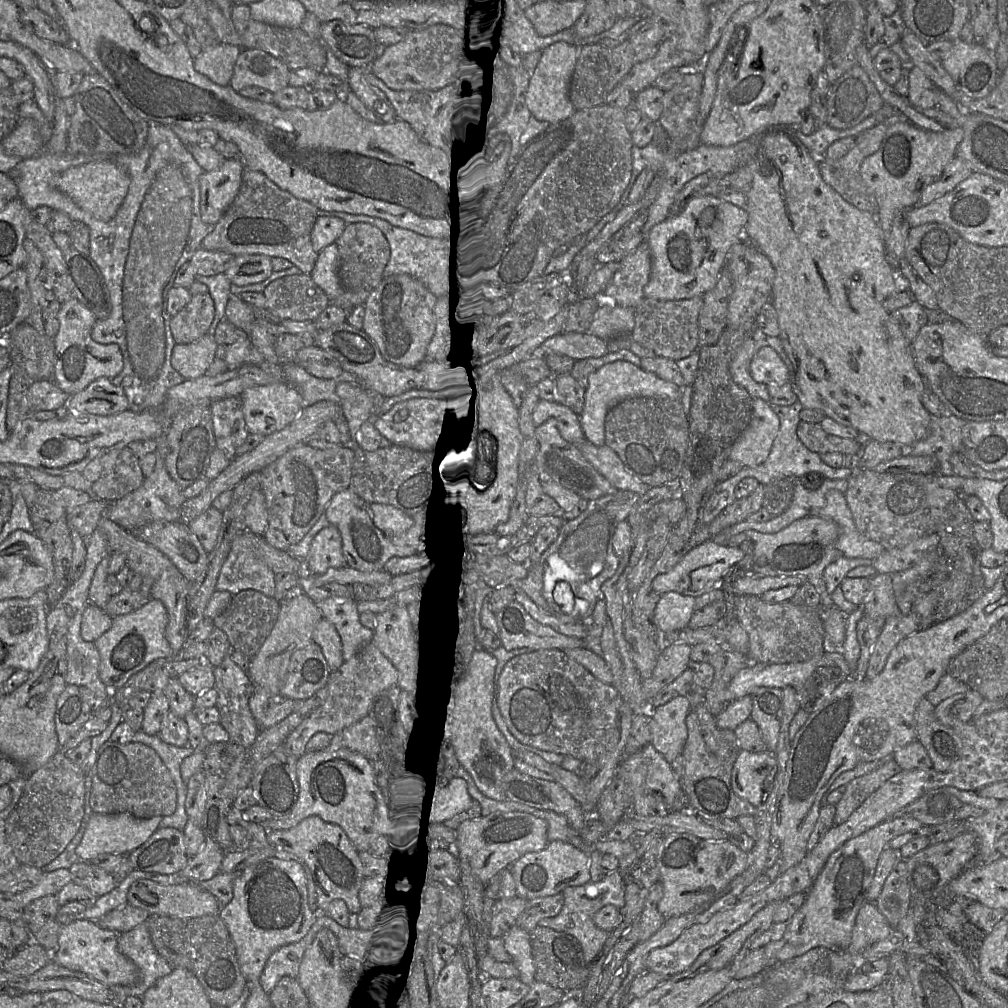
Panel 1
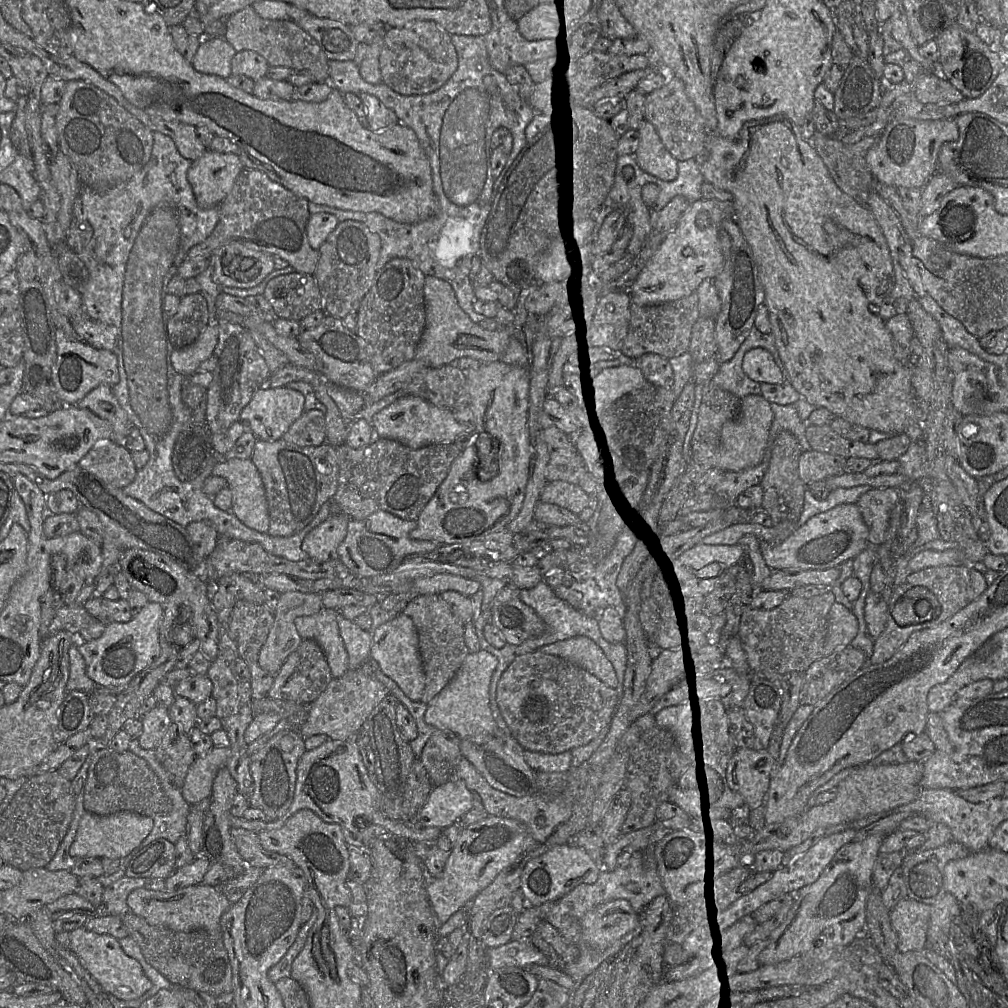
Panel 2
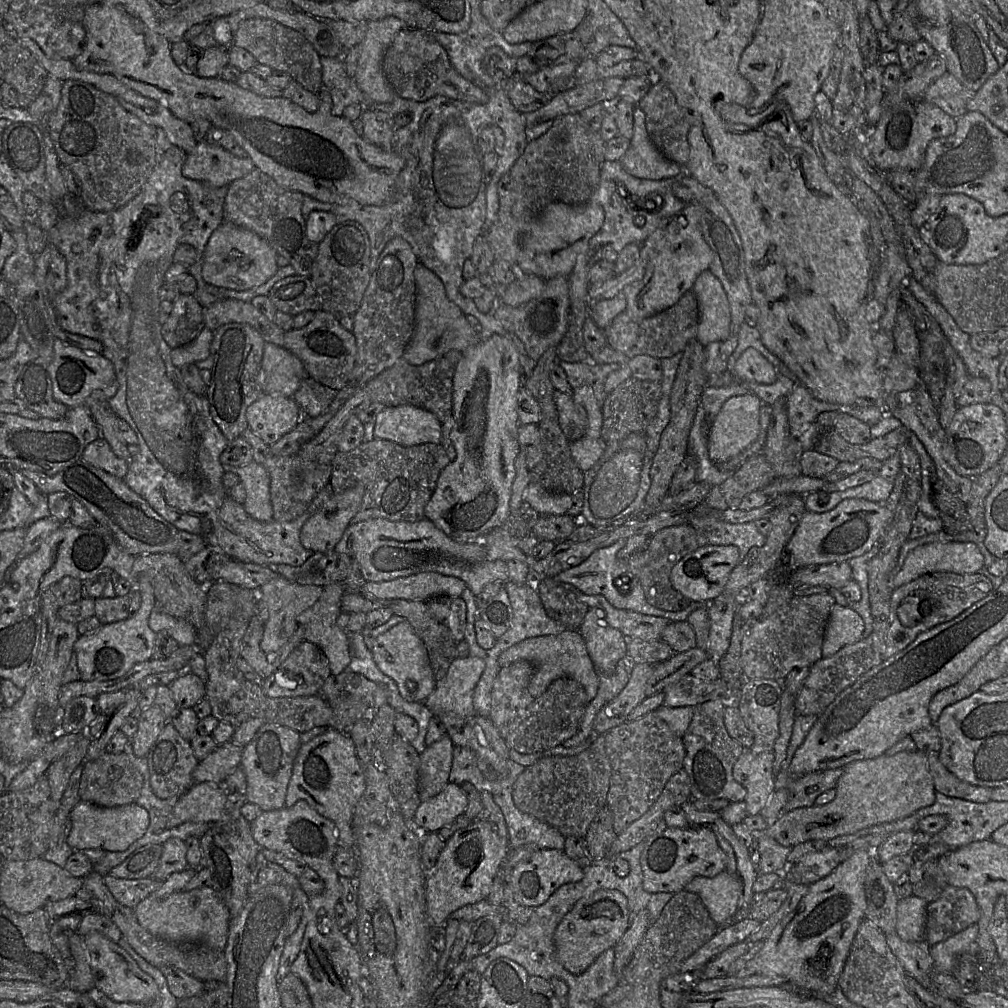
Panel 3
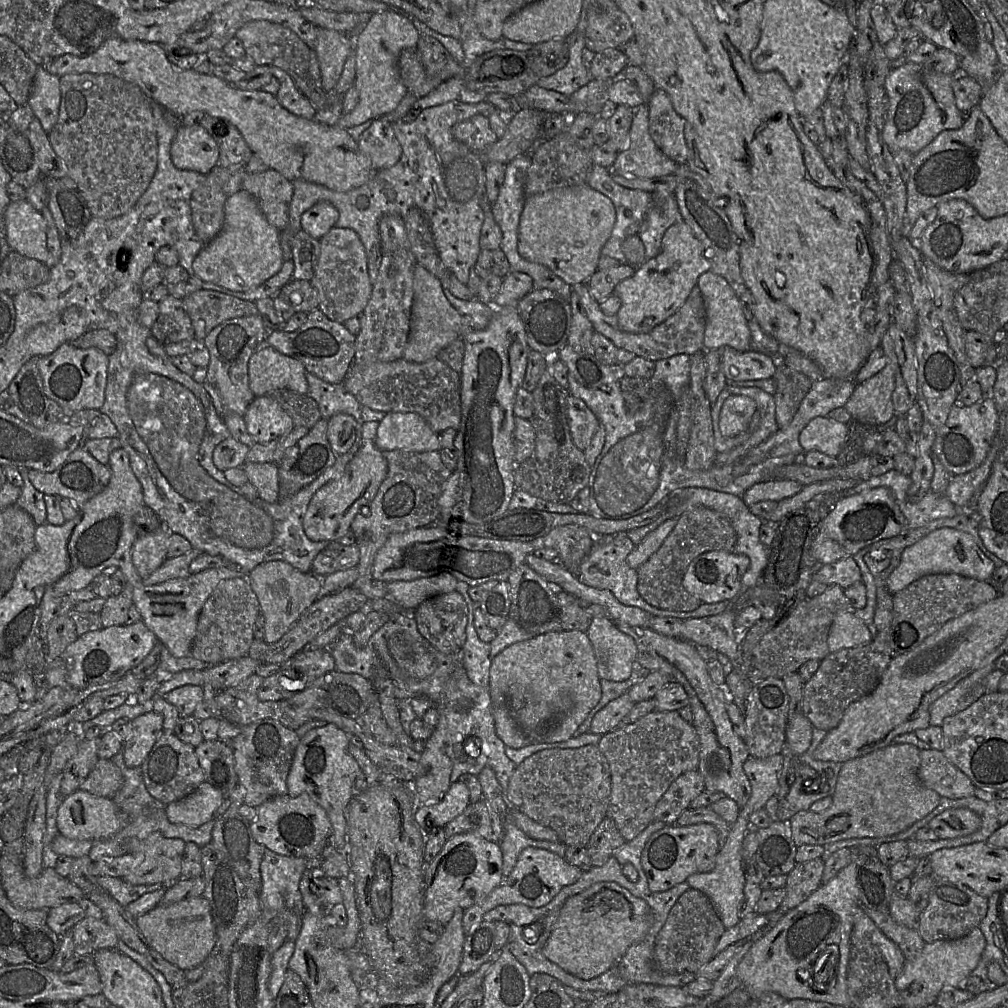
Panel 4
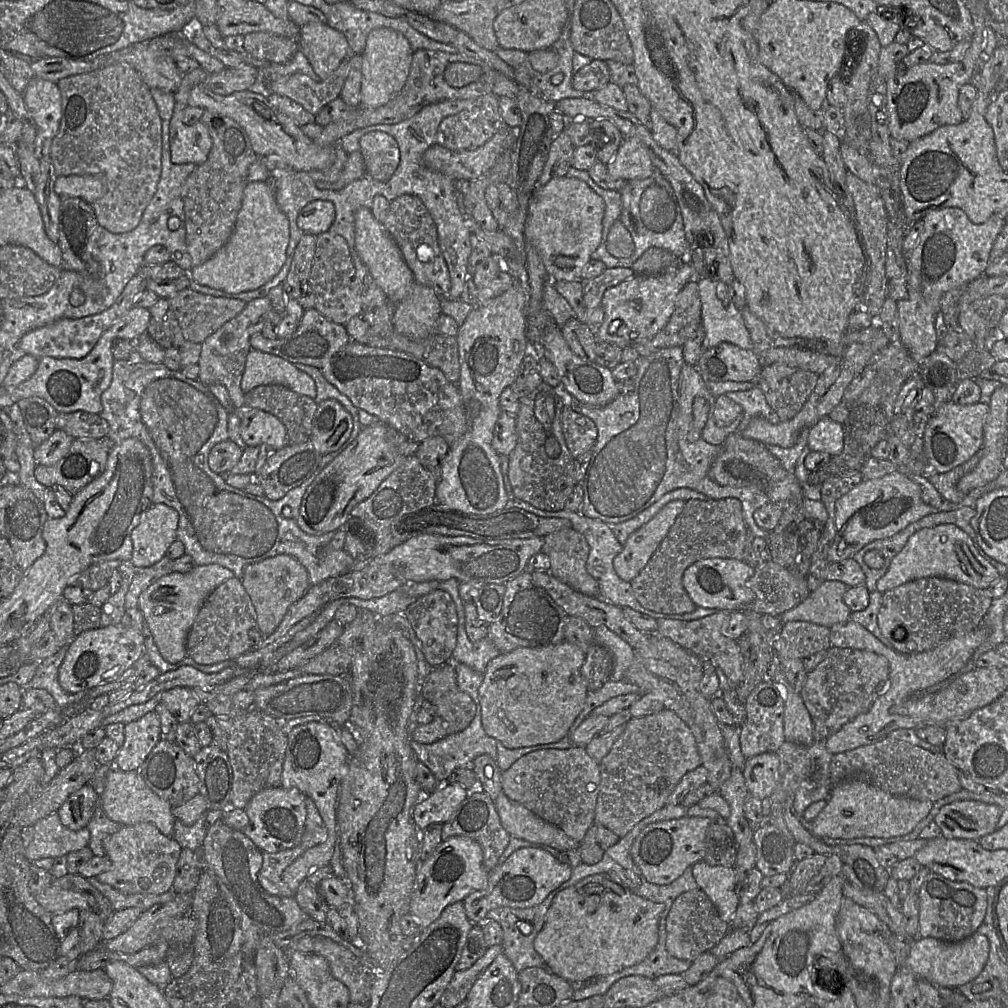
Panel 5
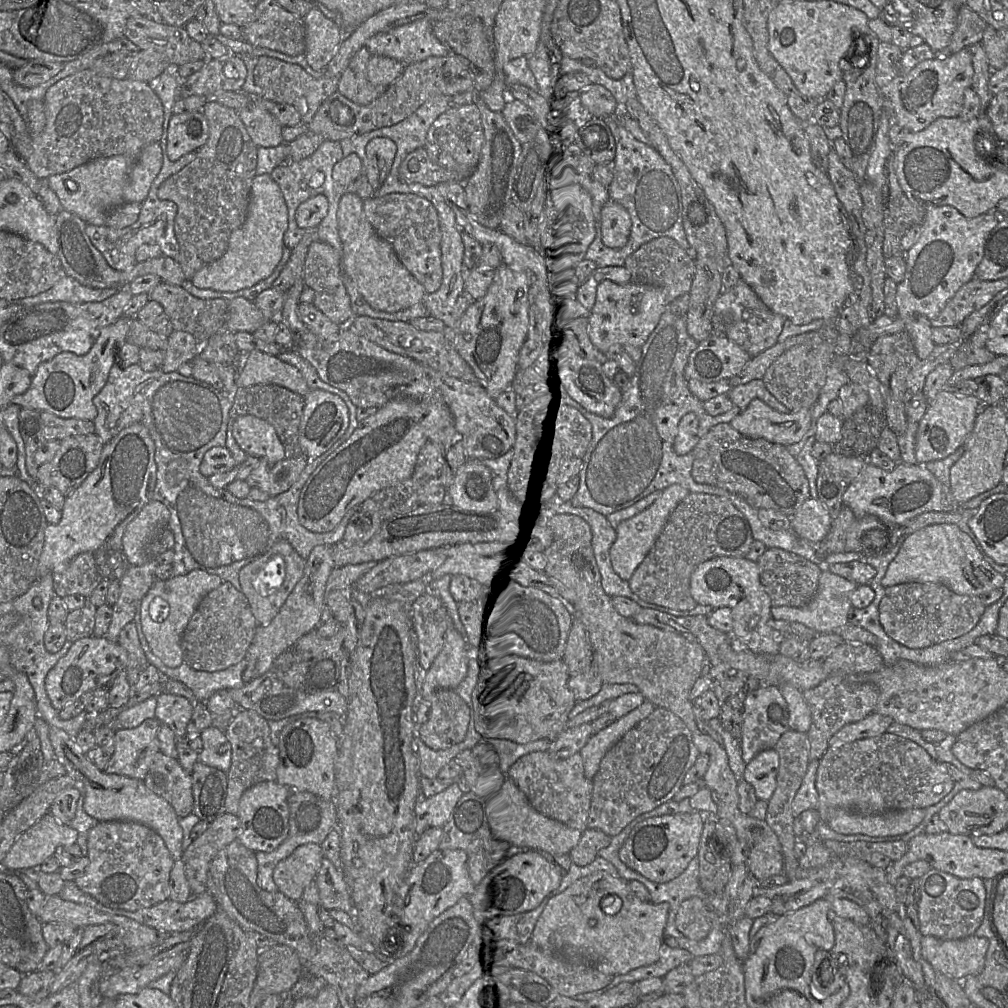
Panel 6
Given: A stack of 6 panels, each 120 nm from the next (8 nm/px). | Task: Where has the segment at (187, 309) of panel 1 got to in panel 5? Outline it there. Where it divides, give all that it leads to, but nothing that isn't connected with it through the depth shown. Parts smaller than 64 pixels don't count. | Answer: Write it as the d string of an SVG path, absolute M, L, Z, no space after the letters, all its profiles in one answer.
M160 298L149 308L148 334L164 349L178 348L186 340L167 298Z

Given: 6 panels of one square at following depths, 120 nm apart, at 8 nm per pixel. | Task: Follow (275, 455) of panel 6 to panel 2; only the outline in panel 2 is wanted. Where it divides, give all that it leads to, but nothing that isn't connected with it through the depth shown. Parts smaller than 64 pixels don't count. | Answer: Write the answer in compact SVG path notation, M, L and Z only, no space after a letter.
M262 387L242 410L241 417L258 439L276 441L305 412L305 397L289 387Z

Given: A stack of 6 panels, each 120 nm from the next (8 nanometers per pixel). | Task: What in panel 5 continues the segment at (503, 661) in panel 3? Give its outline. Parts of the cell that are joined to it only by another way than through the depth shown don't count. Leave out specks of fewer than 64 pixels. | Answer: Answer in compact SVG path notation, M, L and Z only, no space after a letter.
M567 640L541 647L518 647L493 658L487 665L479 688L482 726L486 734L500 741L508 749L551 744L569 736L569 730L581 713L589 693L581 674L587 647Z

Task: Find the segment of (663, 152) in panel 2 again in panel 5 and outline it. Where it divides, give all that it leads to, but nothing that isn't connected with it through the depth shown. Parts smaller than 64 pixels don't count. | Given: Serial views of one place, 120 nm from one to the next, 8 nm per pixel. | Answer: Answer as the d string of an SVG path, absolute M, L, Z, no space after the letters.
M626 137L614 158L607 164L608 173L614 178L630 181L651 176L655 167L647 146L637 137Z

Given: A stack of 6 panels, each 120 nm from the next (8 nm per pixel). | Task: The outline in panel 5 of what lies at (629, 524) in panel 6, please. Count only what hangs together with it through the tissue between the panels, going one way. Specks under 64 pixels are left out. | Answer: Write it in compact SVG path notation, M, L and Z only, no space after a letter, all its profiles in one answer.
M673 500L667 503L650 521L627 538L622 551L613 561L621 579L631 582L643 570L681 514L685 502Z

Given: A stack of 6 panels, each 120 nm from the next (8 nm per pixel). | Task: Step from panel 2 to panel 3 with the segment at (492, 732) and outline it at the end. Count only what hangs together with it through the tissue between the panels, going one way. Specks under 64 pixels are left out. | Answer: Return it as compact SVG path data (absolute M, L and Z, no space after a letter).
M479 656L457 658L446 676L436 682L435 690L425 700L432 713L446 712L461 717L478 715L474 708L475 688L486 669L486 660Z

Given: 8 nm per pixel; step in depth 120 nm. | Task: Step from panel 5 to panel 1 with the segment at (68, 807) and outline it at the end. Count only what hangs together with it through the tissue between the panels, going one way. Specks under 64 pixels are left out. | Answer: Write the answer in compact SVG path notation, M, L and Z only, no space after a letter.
M127 812L118 814L94 813L87 823L81 842L75 849L79 861L91 860L101 854L129 855L152 836L159 828L162 818L161 816L149 819L137 818Z

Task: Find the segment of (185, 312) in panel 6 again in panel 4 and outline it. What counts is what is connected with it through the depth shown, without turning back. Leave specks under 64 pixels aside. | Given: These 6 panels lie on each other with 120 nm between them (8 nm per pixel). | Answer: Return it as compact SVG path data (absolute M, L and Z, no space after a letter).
M200 289L181 300L197 341L203 341L211 330L224 321L259 314L255 302L212 290Z

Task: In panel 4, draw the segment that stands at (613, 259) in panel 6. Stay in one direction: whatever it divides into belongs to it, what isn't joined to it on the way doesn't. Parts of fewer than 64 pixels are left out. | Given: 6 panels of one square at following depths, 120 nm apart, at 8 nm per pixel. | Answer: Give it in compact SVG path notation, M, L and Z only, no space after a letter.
M655 190L651 195L652 203L638 232L645 247L645 261L659 254L665 231L683 221L674 194Z

